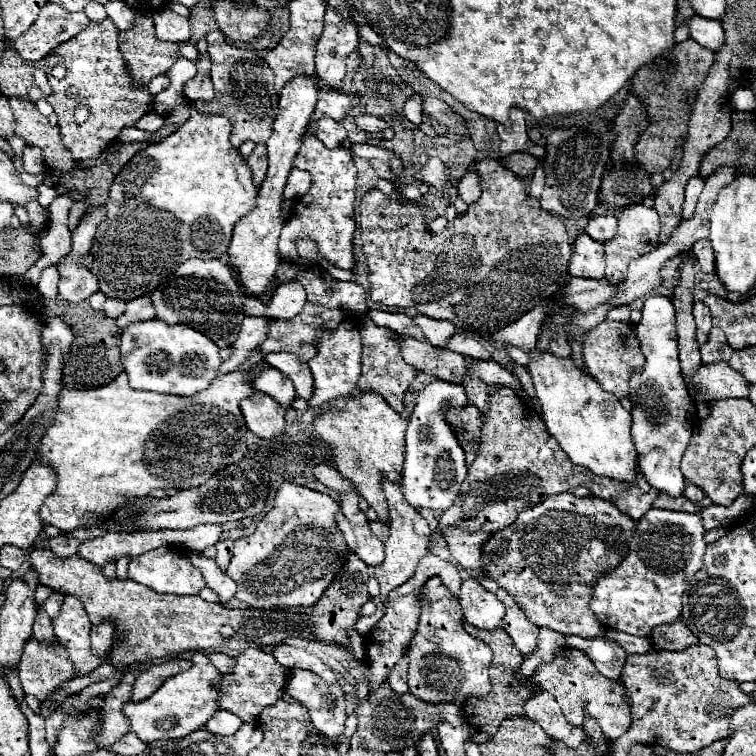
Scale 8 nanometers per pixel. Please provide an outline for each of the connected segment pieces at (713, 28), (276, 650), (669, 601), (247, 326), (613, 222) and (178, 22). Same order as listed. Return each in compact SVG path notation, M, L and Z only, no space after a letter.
M697 16L697 18L687 20L687 24L689 24L691 38L699 42L701 46L717 52L725 44L725 30L719 20L707 20L707 18Z
M277 644L277 646L273 646L273 652L271 654L287 670L311 670L313 674L317 674L319 678L323 678L327 684L329 682L331 684L337 682L337 676L335 676L333 670L329 670L321 660L313 658L311 654L307 654L301 648L287 646L287 644Z
M651 508L639 522L635 536L629 544L629 556L615 568L611 576L605 576L597 582L593 588L593 612L599 618L599 622L607 628L621 630L633 636L649 636L649 632L655 626L671 624L681 616L681 598L685 588L689 586L689 580L695 576L695 572L701 568L701 560L705 554L705 528L701 524L699 514L687 514L687 512L671 512L671 510L655 510Z
M245 316L241 324L241 332L233 344L233 356L221 364L221 374L237 370L249 356L251 350L263 344L267 338L267 328L269 328L271 318L255 318L255 316Z
M595 216L595 218L591 218L589 222L587 222L587 226L585 226L585 232L593 238L593 240L597 240L597 242L607 242L607 240L611 240L613 236L615 236L615 232L617 232L617 218L615 216Z
M163 8L155 12L155 36L159 40L169 40L169 42L187 42L191 36L189 22L187 18L175 14L171 8Z

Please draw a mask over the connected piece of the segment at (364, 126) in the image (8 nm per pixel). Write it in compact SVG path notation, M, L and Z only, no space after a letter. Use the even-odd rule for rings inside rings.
M369 114L359 116L355 122L357 122L357 126L359 126L361 130L365 130L365 132L383 132L383 130L389 128L389 124L387 124L385 120L375 118L375 116L369 116Z

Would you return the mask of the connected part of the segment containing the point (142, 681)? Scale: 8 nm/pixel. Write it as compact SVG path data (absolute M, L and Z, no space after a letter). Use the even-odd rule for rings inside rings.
M171 658L161 664L153 664L151 668L147 668L135 678L131 702L141 702L143 698L151 696L169 676L175 676L189 668L191 668L191 660L183 660L183 658Z

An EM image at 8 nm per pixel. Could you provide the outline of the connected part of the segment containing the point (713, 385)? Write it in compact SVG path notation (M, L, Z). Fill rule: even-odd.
M725 362L701 366L699 376L695 376L695 380L687 384L687 388L695 396L695 400L705 400L705 402L749 396L747 380L743 380L743 376Z

